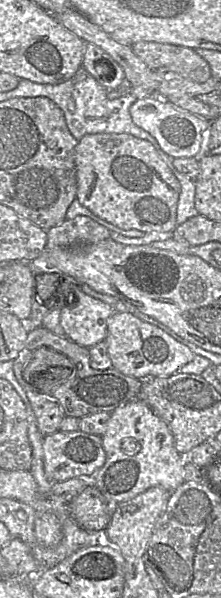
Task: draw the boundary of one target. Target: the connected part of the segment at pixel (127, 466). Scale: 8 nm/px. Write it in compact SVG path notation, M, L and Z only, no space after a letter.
M140 399L130 401L111 413L107 429L101 439L106 460L104 465L95 473L93 484L111 505L130 500L154 486L161 486L172 492L185 482L184 464L187 455L181 455L177 451L174 445L174 437L166 423Z

